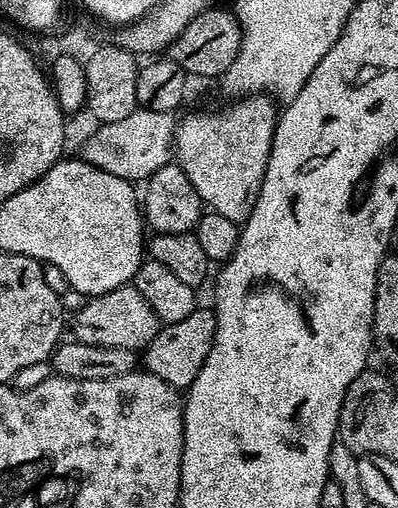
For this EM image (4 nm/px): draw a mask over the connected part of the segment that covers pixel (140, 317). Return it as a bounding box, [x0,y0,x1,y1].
[71,285,159,352]

